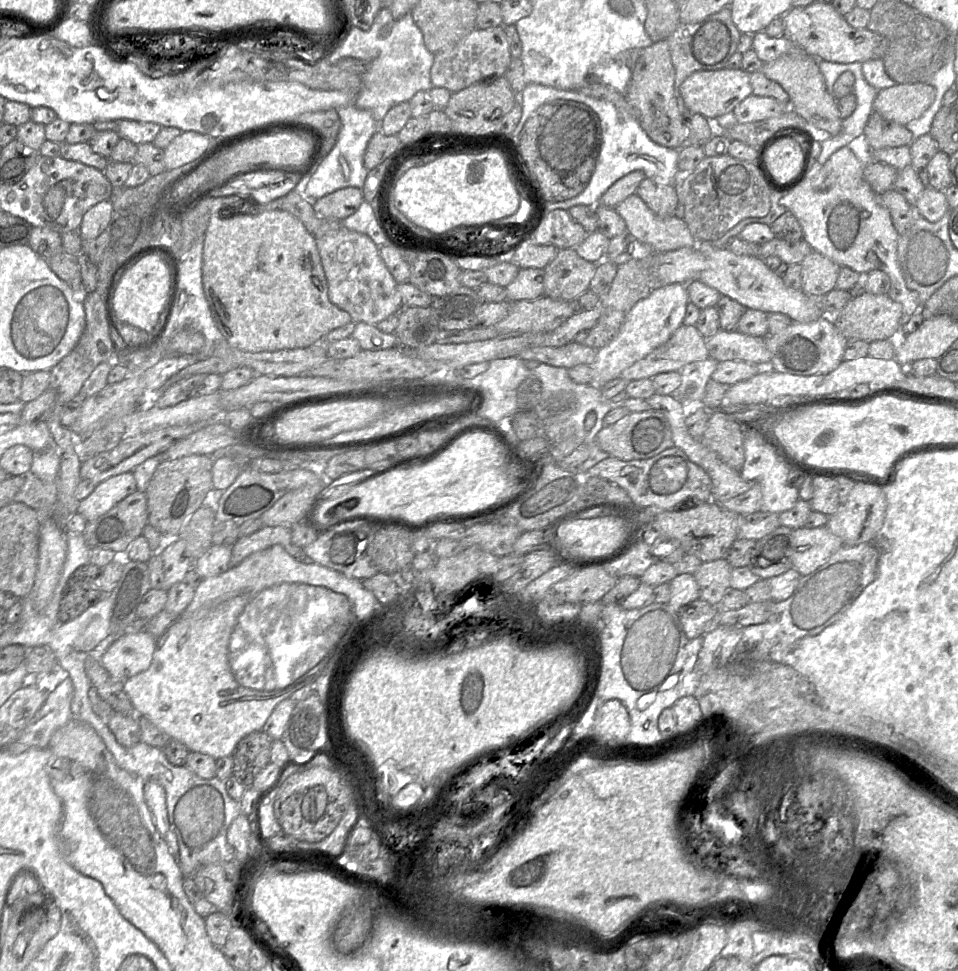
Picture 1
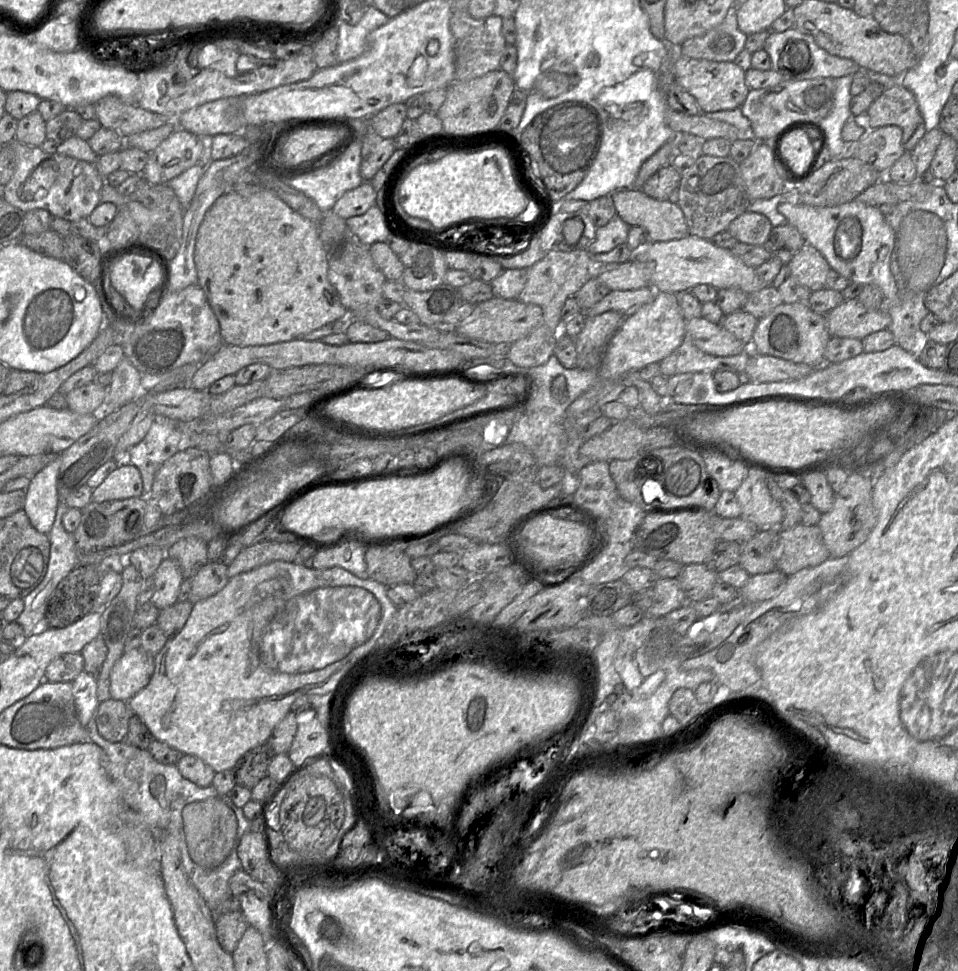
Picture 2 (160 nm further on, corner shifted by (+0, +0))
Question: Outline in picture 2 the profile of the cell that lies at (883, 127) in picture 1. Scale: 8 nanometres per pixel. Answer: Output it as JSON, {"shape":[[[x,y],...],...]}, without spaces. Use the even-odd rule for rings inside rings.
{"shape":[[[901,84],[887,88],[866,112],[869,128],[896,125],[902,129],[902,146],[911,152],[926,133],[914,94]]]}

